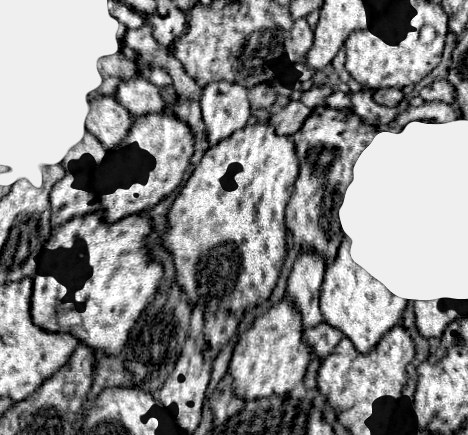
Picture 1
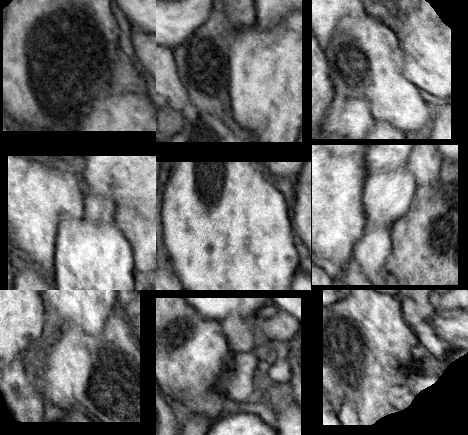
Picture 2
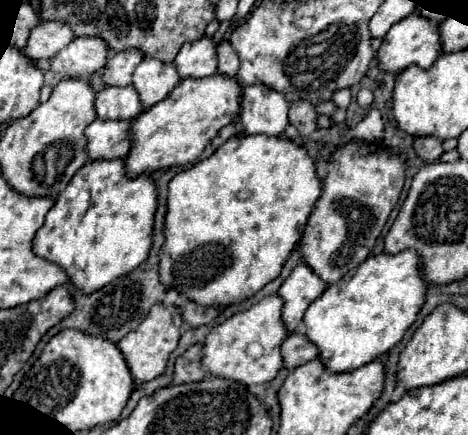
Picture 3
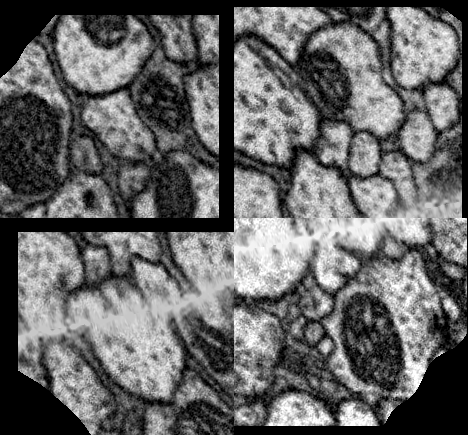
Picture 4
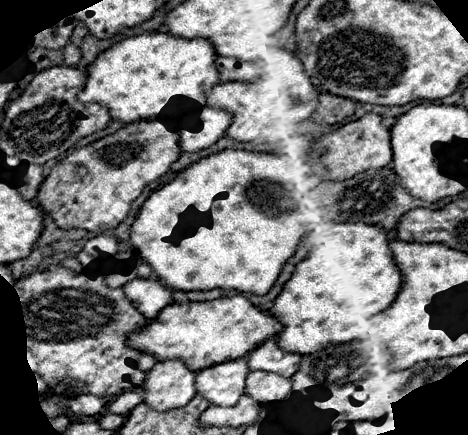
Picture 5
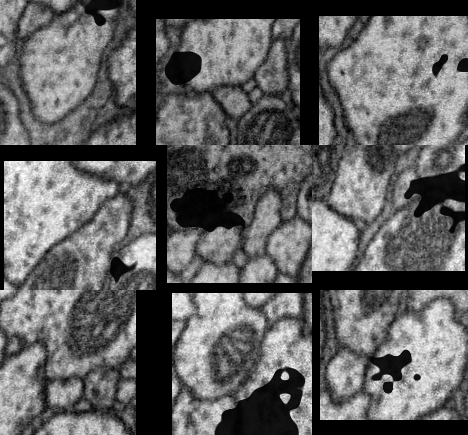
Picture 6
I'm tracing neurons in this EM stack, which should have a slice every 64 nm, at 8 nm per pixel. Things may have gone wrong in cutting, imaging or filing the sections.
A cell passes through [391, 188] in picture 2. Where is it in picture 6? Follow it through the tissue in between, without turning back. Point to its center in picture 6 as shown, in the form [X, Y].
[289, 244]

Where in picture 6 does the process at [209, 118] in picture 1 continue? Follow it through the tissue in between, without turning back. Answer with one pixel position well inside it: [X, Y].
[64, 395]

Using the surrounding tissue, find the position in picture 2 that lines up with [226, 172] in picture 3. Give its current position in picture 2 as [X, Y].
[270, 246]

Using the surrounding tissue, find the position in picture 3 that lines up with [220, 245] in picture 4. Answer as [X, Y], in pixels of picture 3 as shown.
[251, 237]

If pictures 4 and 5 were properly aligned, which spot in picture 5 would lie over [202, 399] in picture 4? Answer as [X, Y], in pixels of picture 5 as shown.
[85, 126]

